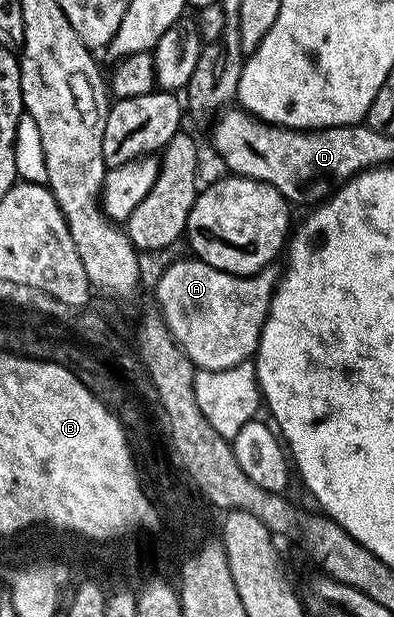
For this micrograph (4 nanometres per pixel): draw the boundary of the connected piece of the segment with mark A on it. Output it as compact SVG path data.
M195 257L172 263L156 283L158 314L174 341L197 368L226 371L251 360L268 316L272 280L268 274L231 275Z

